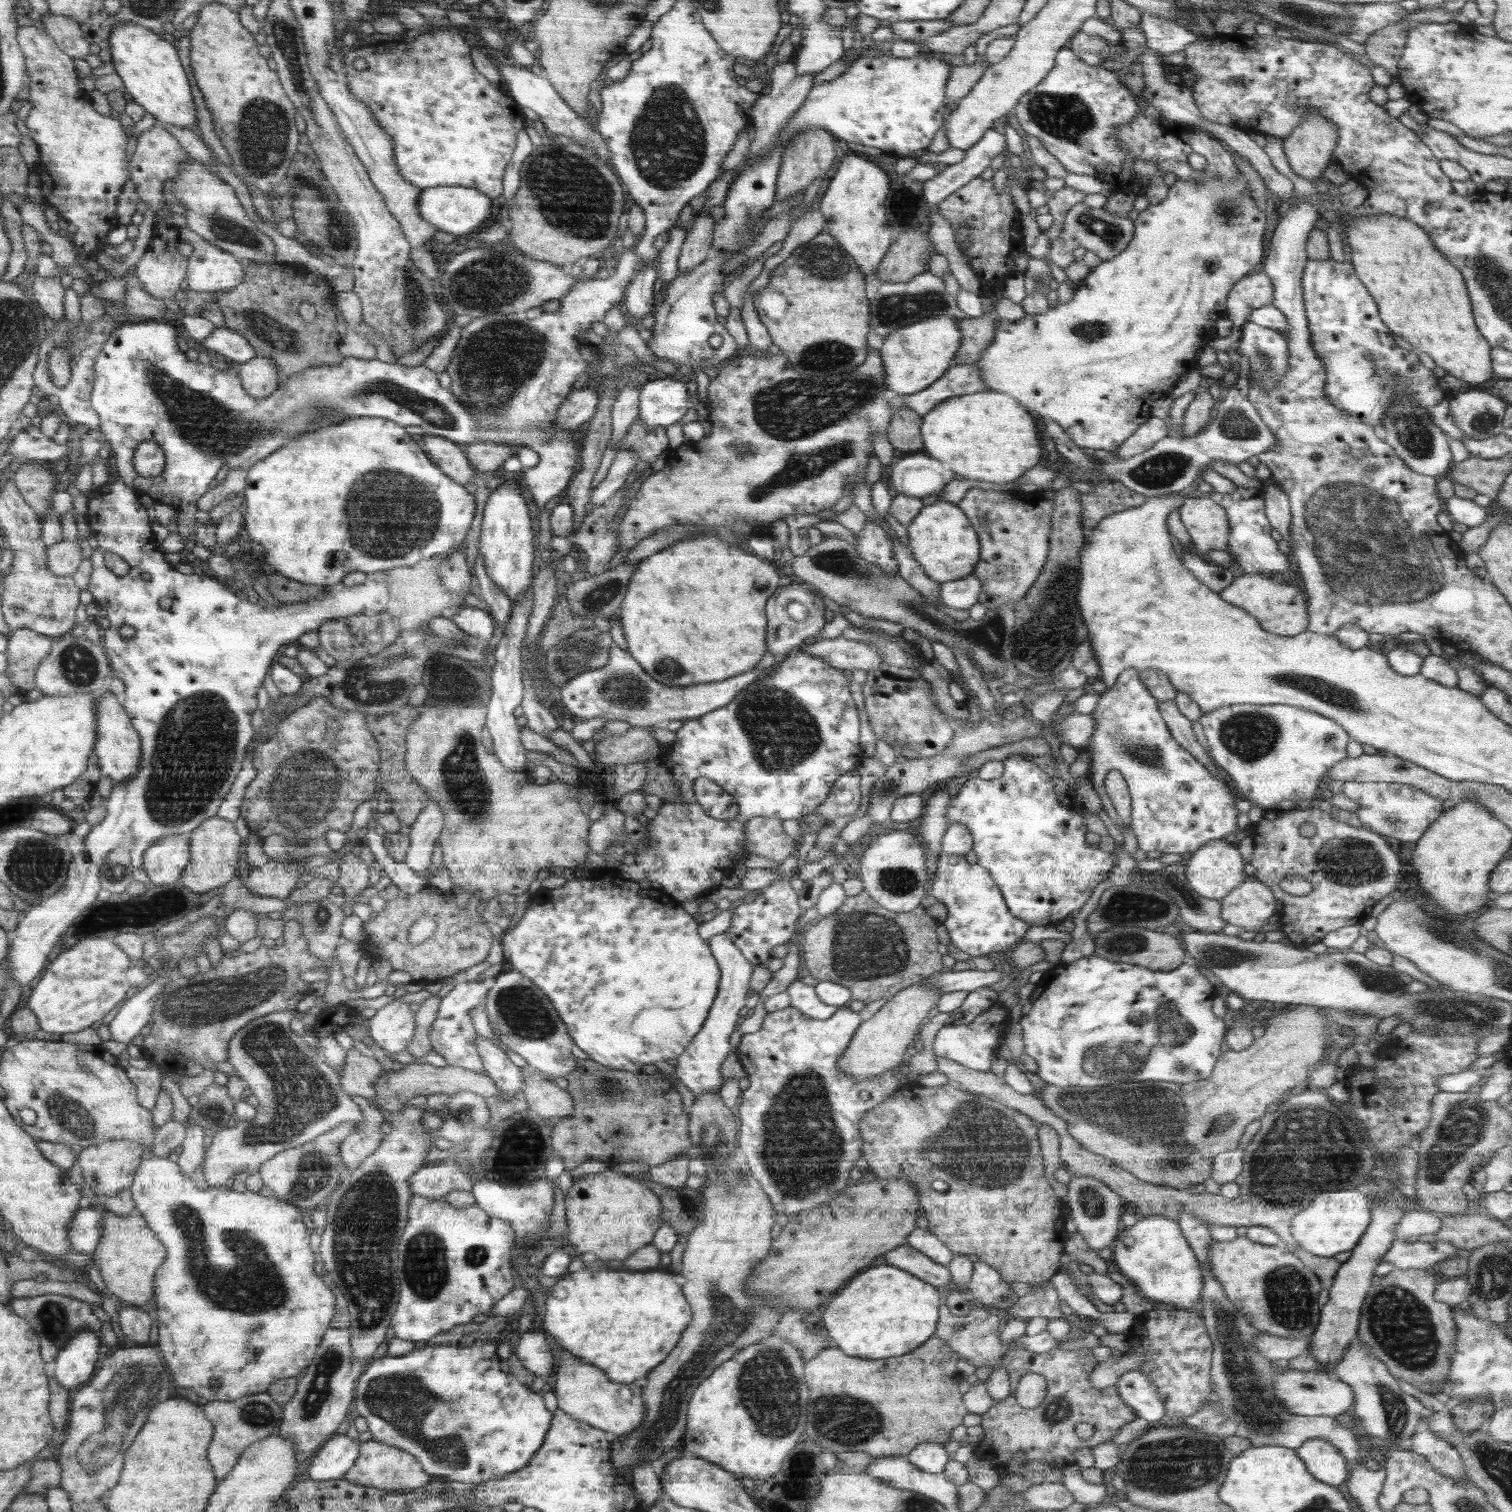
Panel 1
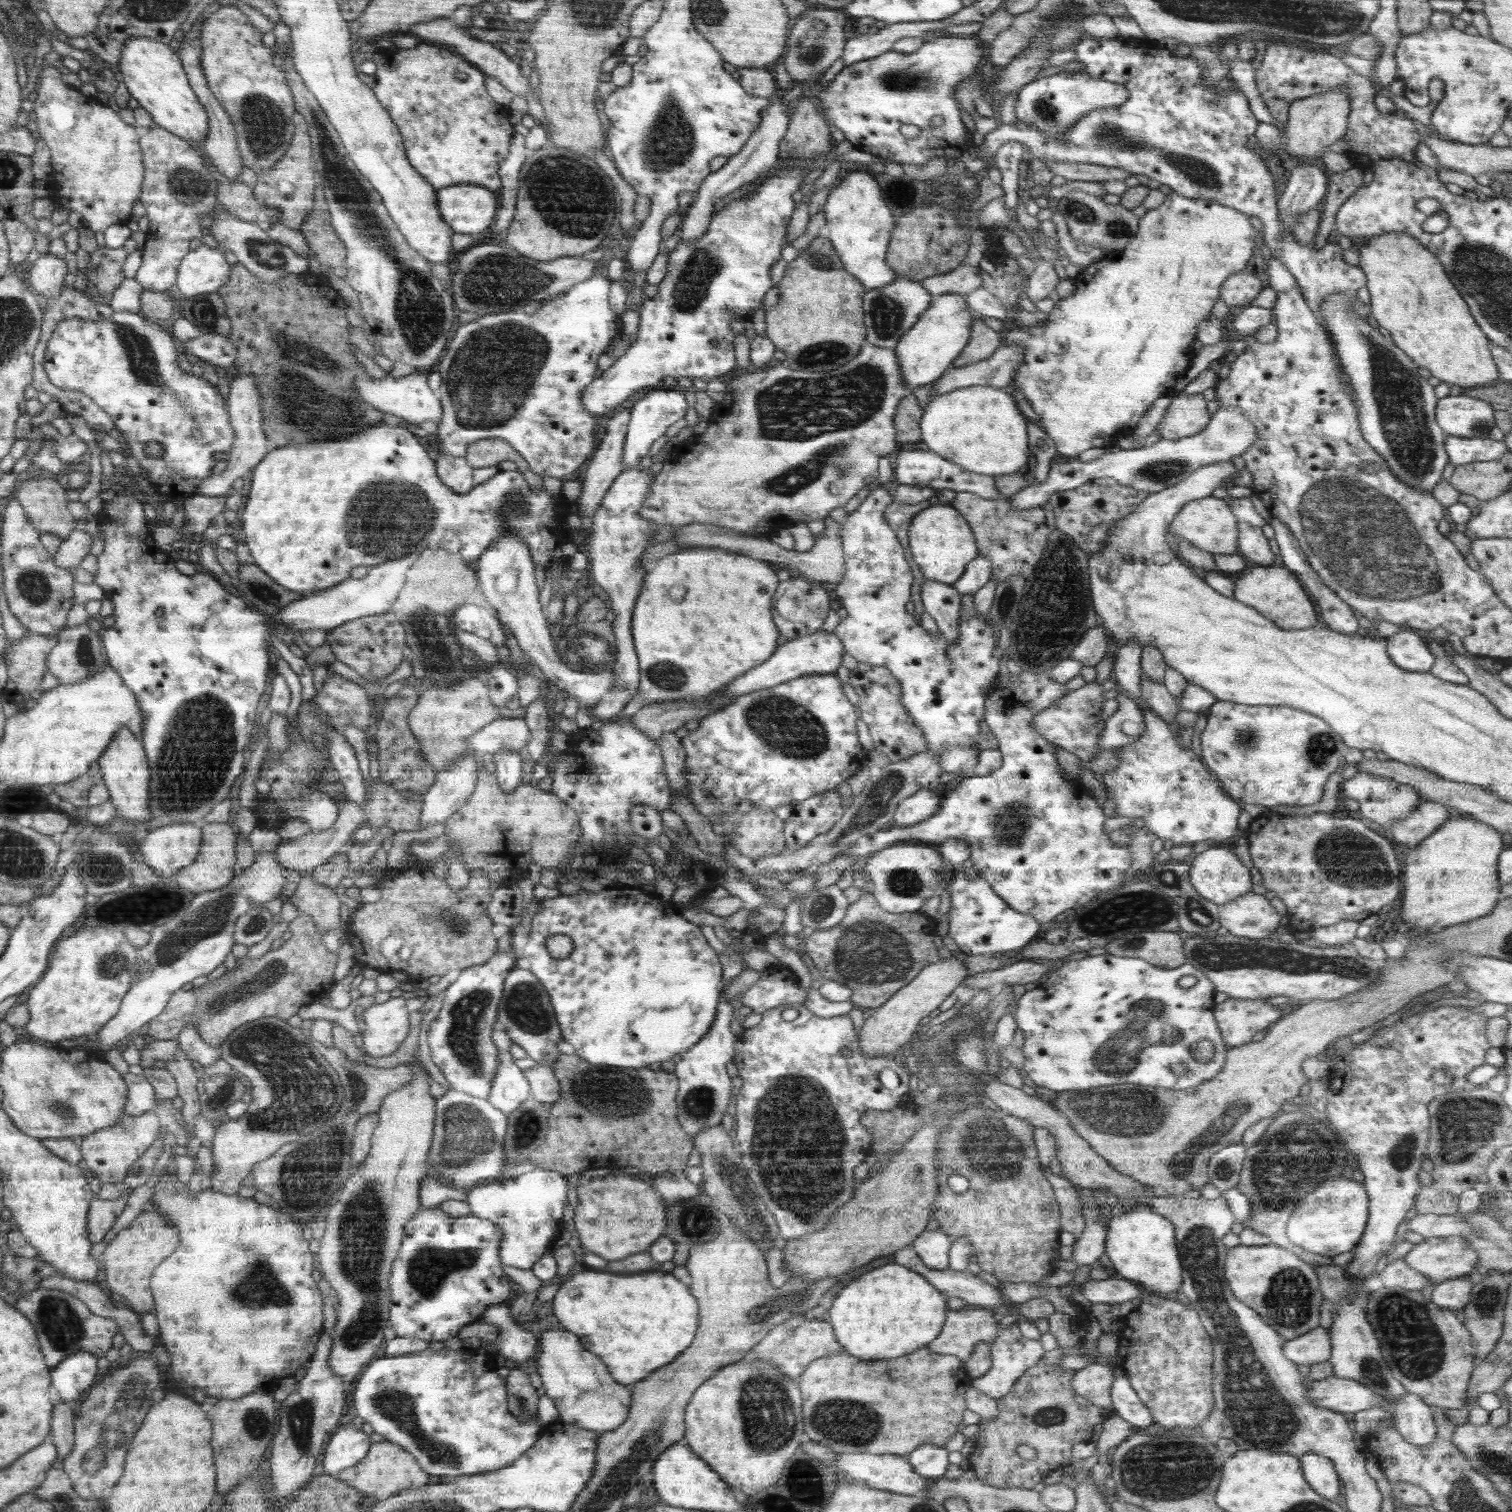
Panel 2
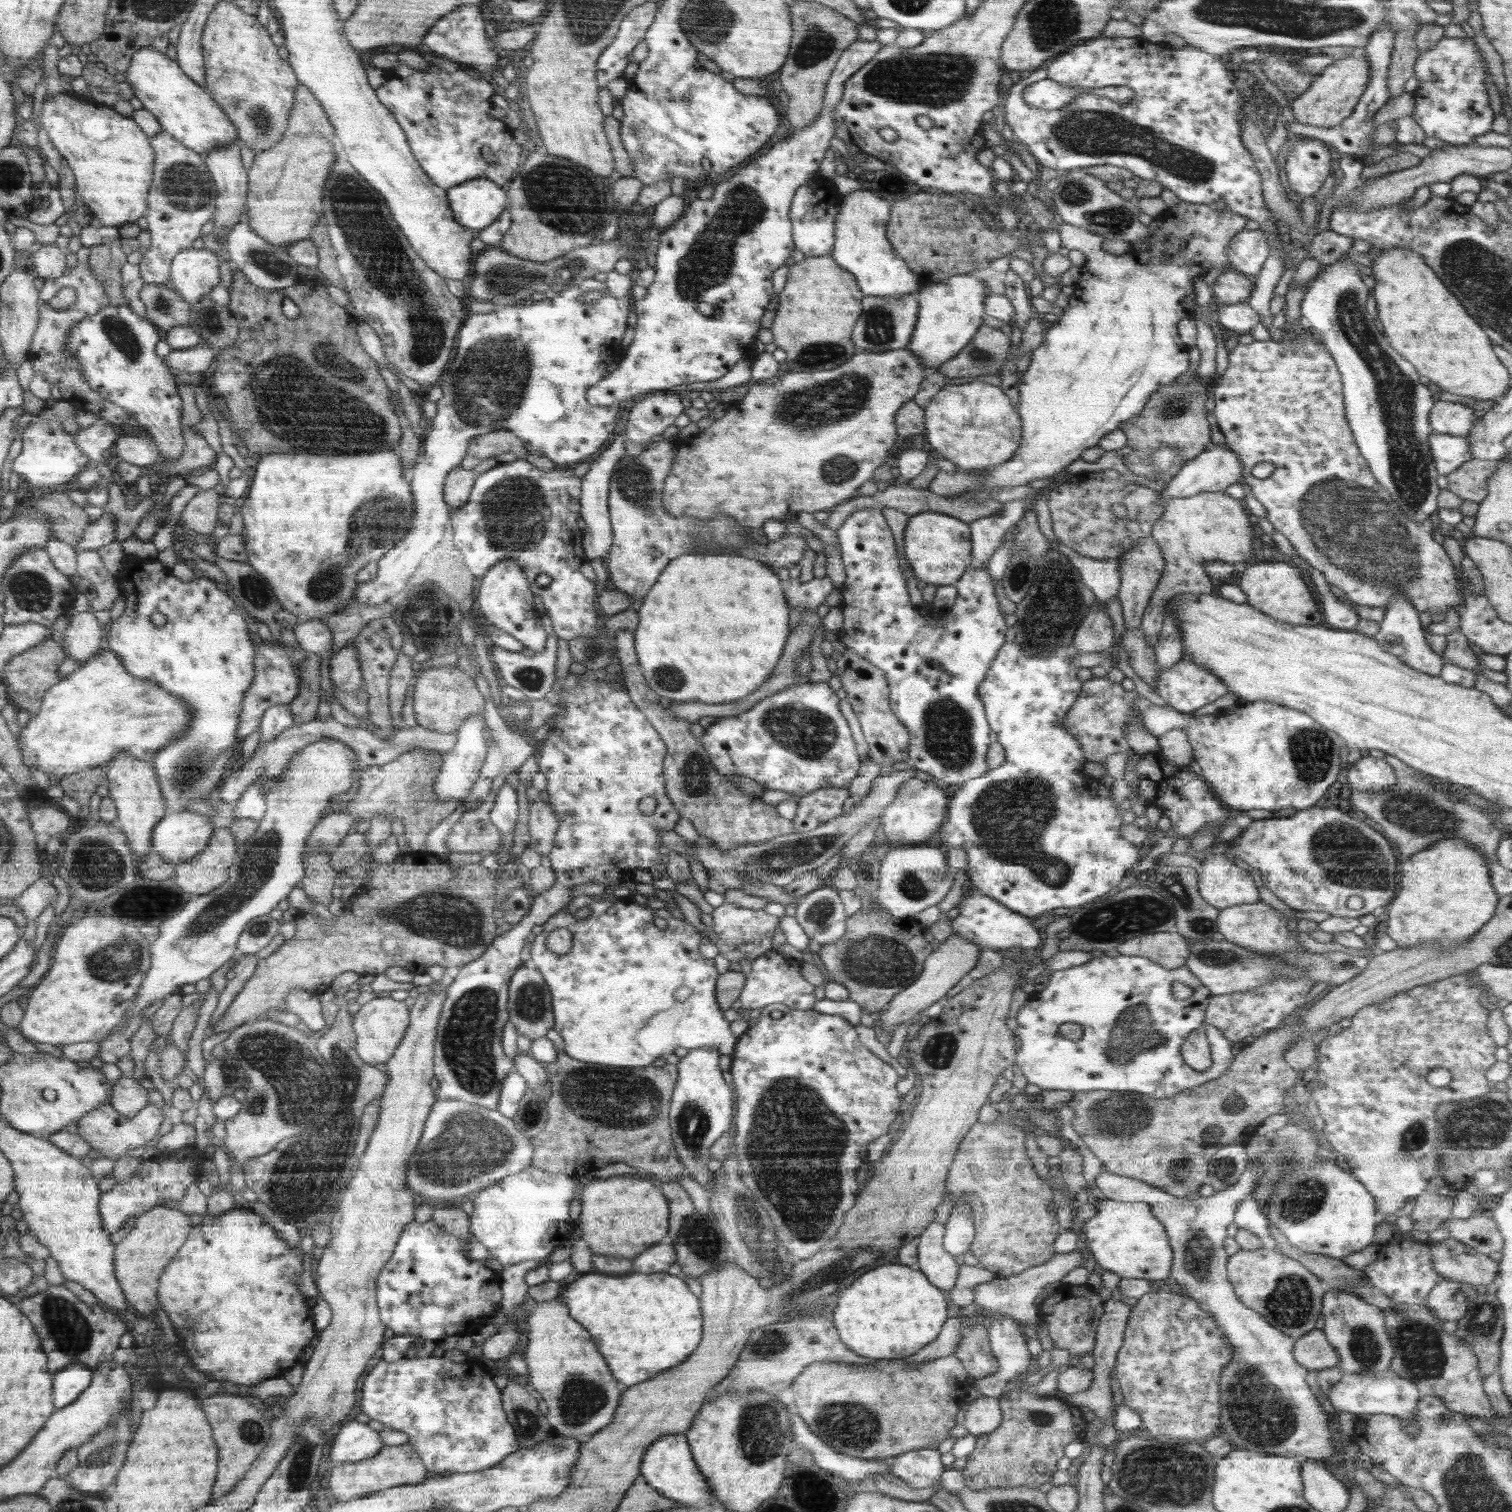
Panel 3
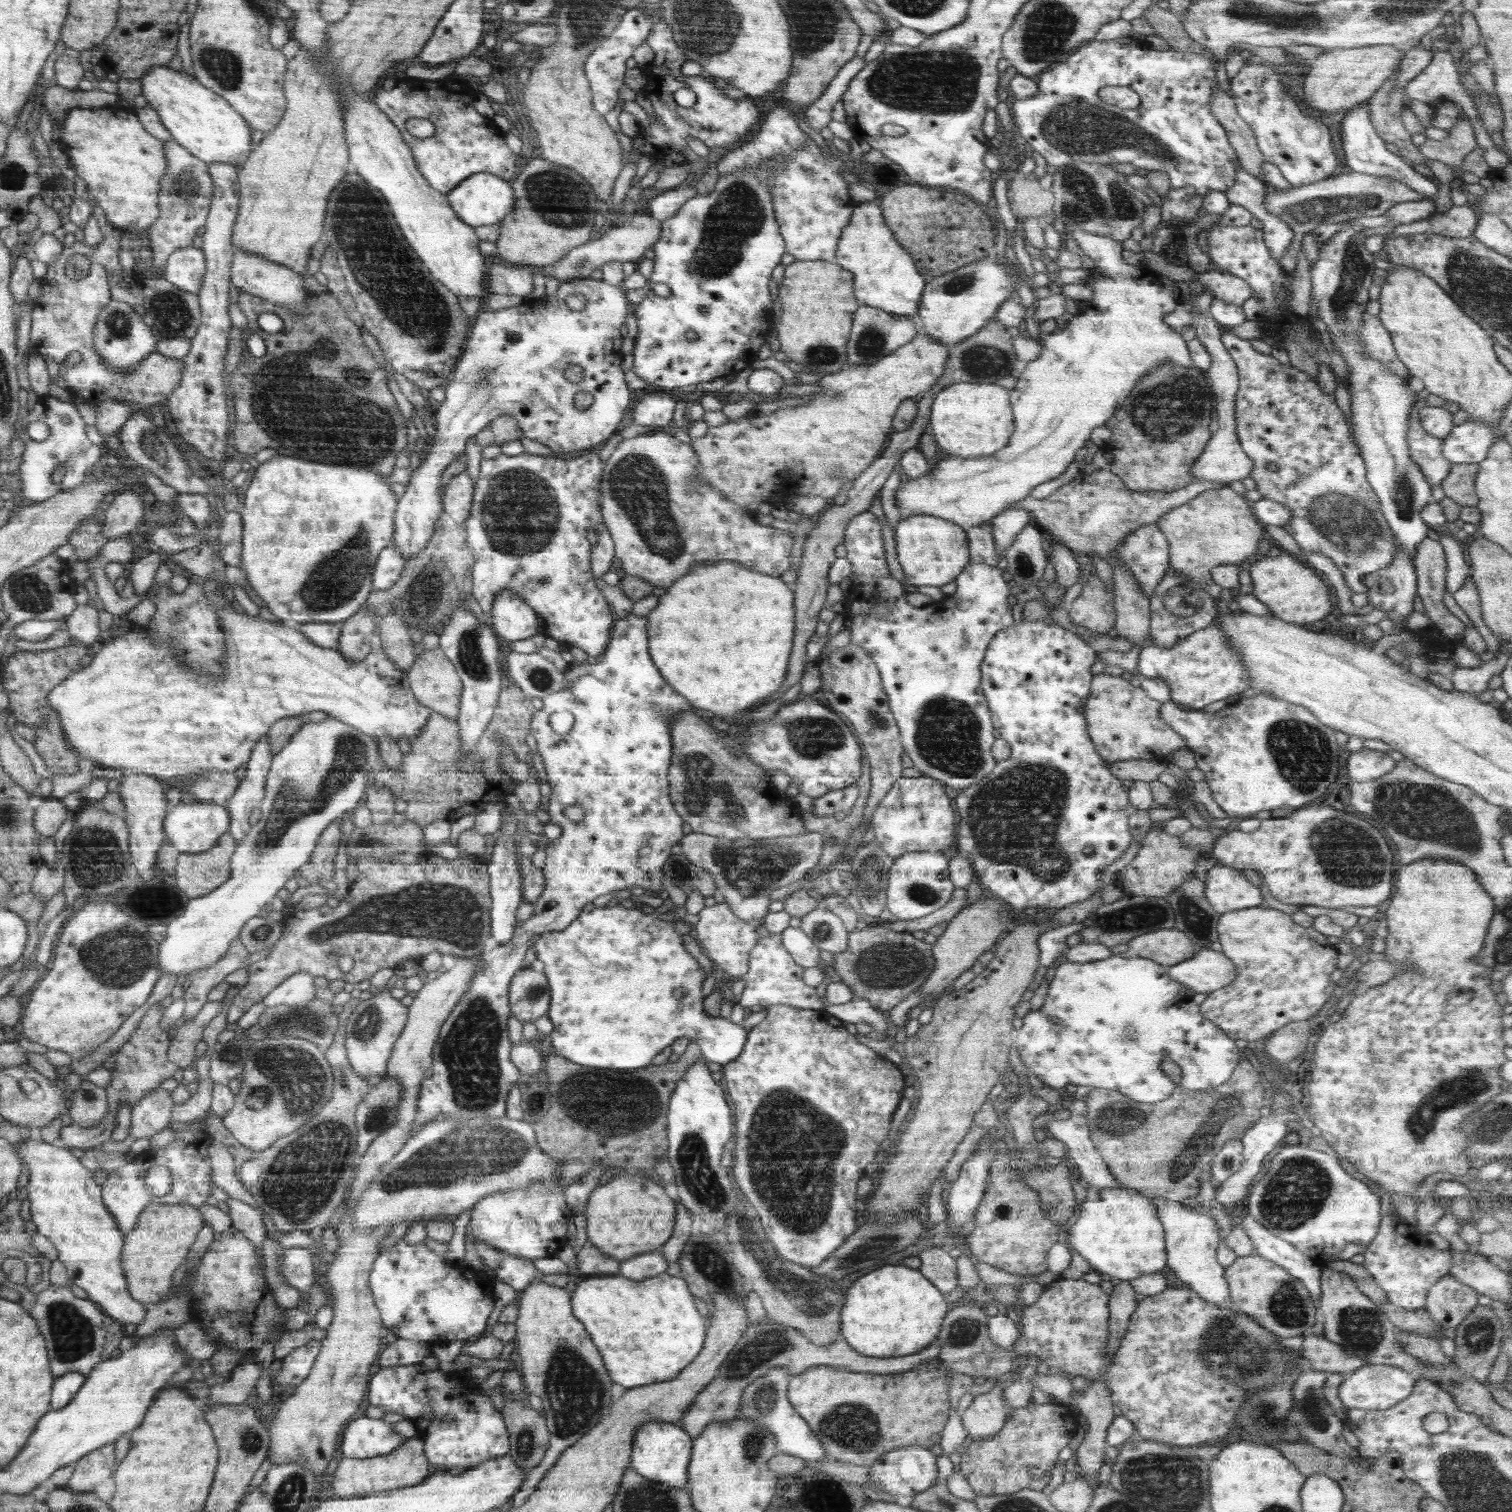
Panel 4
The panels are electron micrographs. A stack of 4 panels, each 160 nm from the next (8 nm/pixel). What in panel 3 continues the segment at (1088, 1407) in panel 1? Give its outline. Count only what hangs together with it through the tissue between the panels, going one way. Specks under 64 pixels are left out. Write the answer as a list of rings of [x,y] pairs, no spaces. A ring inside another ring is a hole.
[[[1028,1389],[1010,1391],[998,1399],[1002,1422],[996,1430],[977,1437],[975,1449],[967,1457],[967,1465],[962,1471],[965,1485],[972,1490],[982,1490],[988,1487],[1008,1488],[1022,1485],[1038,1489],[1045,1483],[1049,1484],[1052,1475],[1059,1469],[1056,1462],[1064,1456],[1065,1446],[1082,1439],[1085,1433],[1087,1421],[1079,1407],[1058,1396],[1038,1395]]]

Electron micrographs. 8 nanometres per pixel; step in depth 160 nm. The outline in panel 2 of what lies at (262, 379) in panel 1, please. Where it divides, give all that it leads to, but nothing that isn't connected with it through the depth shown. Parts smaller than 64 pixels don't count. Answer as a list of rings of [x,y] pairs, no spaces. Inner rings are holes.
[[[240,376],[230,384],[228,406],[230,424],[235,430],[235,442],[229,450],[230,459],[227,466],[221,473],[212,473],[205,478],[205,482],[197,489],[196,494],[202,496],[225,496],[232,490],[232,484],[242,478],[246,472],[252,470],[268,454],[266,448],[267,434],[263,431],[261,413],[260,391],[256,388],[254,376]]]

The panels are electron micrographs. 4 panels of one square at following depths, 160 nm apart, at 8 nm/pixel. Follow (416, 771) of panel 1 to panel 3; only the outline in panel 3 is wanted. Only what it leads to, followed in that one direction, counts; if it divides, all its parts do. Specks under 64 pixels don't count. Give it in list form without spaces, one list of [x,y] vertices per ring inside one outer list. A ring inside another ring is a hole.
[[[432,666],[430,669],[424,669],[424,671],[421,669],[416,673],[420,673],[420,676],[417,679],[414,678],[416,687],[414,688],[413,709],[416,723],[420,727],[438,733],[455,733],[468,717],[482,713],[483,710],[485,712],[488,702],[478,691],[474,679],[457,666]],[[534,800],[529,804],[528,830],[531,838],[530,847],[533,847],[542,857],[547,856],[556,845],[556,834],[559,829],[558,814],[550,806],[549,801]]]

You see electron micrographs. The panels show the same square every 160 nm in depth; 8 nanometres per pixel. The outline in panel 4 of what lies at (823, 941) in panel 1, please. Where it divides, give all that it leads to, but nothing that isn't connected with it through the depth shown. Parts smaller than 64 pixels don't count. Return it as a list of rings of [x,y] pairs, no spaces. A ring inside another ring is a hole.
[[[877,925],[867,926],[862,930],[852,929],[849,932],[846,950],[834,953],[831,966],[840,976],[840,981],[850,987],[855,999],[865,999],[872,1007],[884,1011],[896,1007],[904,998],[908,998],[912,992],[916,991],[931,975],[935,960],[931,954],[931,945],[923,939],[916,939],[911,933],[896,932],[891,928]]]

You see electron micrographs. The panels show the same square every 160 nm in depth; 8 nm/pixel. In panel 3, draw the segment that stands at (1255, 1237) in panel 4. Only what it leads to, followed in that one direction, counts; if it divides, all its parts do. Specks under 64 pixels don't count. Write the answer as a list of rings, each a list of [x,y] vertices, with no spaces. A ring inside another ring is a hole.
[[[1251,1198],[1242,1200],[1241,1204],[1236,1210],[1235,1216],[1233,1217],[1233,1223],[1238,1225],[1239,1229],[1248,1230],[1248,1232],[1256,1234],[1256,1236],[1258,1236],[1262,1242],[1262,1247],[1267,1249],[1276,1249],[1277,1251],[1281,1252],[1281,1250],[1276,1247],[1276,1241],[1270,1237],[1270,1224],[1268,1222],[1268,1218],[1265,1217],[1260,1209],[1259,1203],[1256,1200]]]

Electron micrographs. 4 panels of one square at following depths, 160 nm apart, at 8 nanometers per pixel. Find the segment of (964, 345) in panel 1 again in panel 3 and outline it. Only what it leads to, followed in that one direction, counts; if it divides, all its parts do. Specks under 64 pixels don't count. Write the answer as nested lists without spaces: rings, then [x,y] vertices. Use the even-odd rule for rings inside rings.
[[[982,324],[970,342],[939,367],[938,373],[950,379],[1000,375],[1002,366],[1009,359],[1010,350],[1008,335],[1000,329]]]

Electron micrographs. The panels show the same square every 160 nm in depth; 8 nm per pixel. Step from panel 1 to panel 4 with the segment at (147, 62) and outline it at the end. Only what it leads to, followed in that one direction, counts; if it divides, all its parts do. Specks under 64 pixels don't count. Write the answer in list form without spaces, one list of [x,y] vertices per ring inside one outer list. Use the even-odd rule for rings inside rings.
[[[154,65],[141,79],[141,94],[150,108],[161,117],[166,130],[173,139],[181,143],[204,162],[223,162],[240,165],[248,160],[256,144],[252,142],[253,128],[234,110],[230,103],[216,94],[192,74],[177,71],[166,65]]]

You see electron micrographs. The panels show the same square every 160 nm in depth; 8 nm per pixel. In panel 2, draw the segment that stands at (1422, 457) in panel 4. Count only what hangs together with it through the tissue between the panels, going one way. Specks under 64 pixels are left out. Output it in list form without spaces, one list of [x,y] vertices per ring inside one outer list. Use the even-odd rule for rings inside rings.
[[[1447,435],[1445,449],[1449,462],[1455,466],[1473,462],[1488,462],[1498,460],[1509,451],[1505,441],[1495,441],[1489,438],[1468,438]]]

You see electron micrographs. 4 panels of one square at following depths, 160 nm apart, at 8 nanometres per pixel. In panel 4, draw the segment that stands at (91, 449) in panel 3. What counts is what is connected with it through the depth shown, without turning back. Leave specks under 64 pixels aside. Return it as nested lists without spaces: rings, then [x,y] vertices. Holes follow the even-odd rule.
[[[106,400],[98,404],[95,410],[96,430],[104,439],[117,435],[122,425],[134,414],[129,404],[123,400]]]

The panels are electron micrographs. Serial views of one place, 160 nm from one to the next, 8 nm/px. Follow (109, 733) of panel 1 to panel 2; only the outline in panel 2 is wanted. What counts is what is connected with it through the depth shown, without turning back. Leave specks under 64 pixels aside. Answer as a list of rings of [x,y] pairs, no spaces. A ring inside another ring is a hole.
[[[122,728],[118,730],[118,734],[114,734],[114,740],[110,742],[109,748],[97,761],[102,781],[110,792],[109,801],[115,806],[117,814],[123,816],[127,822],[141,825],[145,825],[151,817],[149,783],[152,768],[148,768],[149,760],[146,760],[144,750],[140,740],[132,732],[128,728]]]

